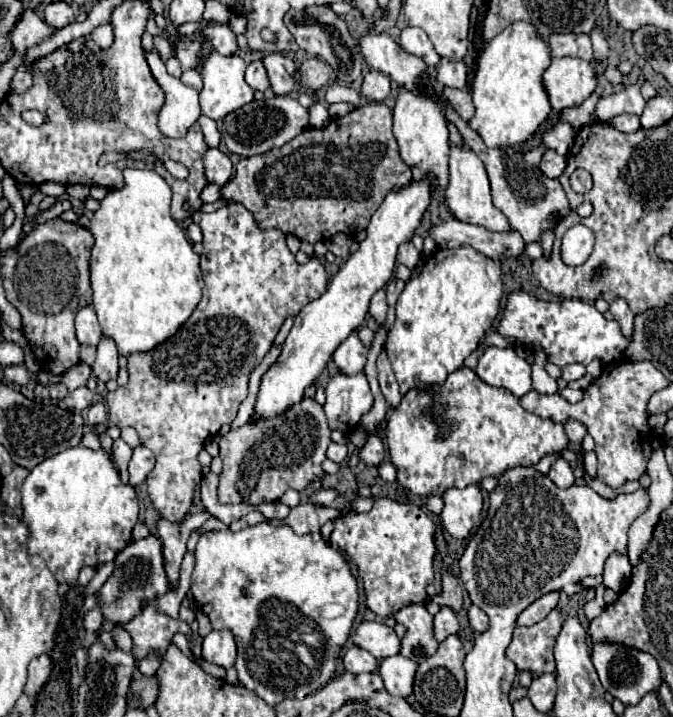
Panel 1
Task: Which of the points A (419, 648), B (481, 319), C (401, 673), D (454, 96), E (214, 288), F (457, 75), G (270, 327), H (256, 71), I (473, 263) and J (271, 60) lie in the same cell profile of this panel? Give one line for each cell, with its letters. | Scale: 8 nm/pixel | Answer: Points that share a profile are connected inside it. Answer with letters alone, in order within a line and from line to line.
A
B I
C
D
E G
F
H
J

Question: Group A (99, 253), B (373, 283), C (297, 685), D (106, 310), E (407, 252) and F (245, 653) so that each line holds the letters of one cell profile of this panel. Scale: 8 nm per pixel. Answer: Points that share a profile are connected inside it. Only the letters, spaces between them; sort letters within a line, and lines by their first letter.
A D
B
C F
E

